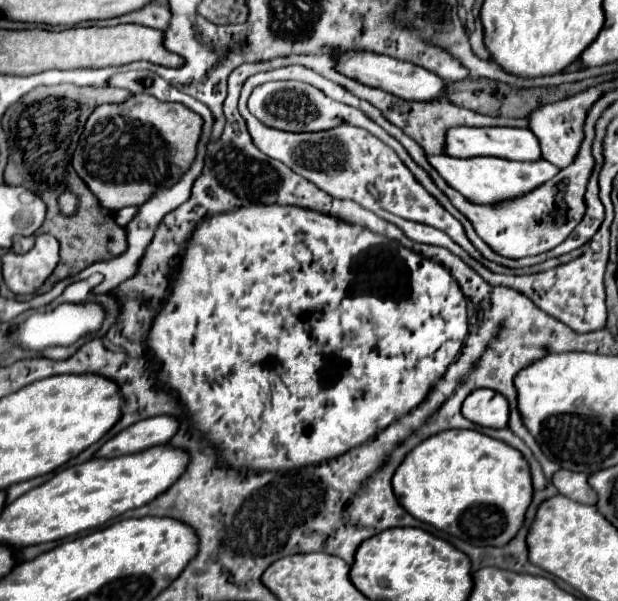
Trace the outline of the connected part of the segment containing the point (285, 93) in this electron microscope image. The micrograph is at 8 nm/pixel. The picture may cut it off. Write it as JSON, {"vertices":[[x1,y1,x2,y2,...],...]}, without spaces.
{"vertices":[[267,82,267,84,261,84,257,86,251,96,249,96,249,112,259,120,263,122,265,126,269,128,279,128,279,130,285,130,285,132,321,132,321,130,329,130,329,128,337,128,341,124,351,124,351,126,359,126,359,128,365,128,367,132,371,132,373,136,377,136,379,140,383,140,387,146,391,146,397,156,403,160,403,164,415,174,415,178,423,184,423,188,427,192,433,192,433,190,439,190,433,180,429,178,429,174,419,166,415,164,415,160,407,154,407,150,403,150,401,142,395,140,393,136,389,136,379,124,375,124,371,118,367,118,361,110,353,108,353,106,347,106,343,102,337,102,337,100,331,100,329,96,325,96,319,88,311,86,311,84,305,84,305,82]]}

